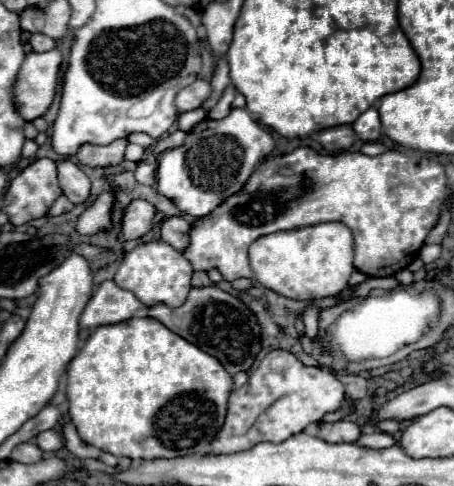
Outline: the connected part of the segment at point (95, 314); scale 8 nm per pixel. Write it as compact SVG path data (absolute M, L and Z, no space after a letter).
M103 281L81 313L79 325L83 329L115 325L131 319L139 309L143 309L143 303L131 291L117 287L113 281Z

